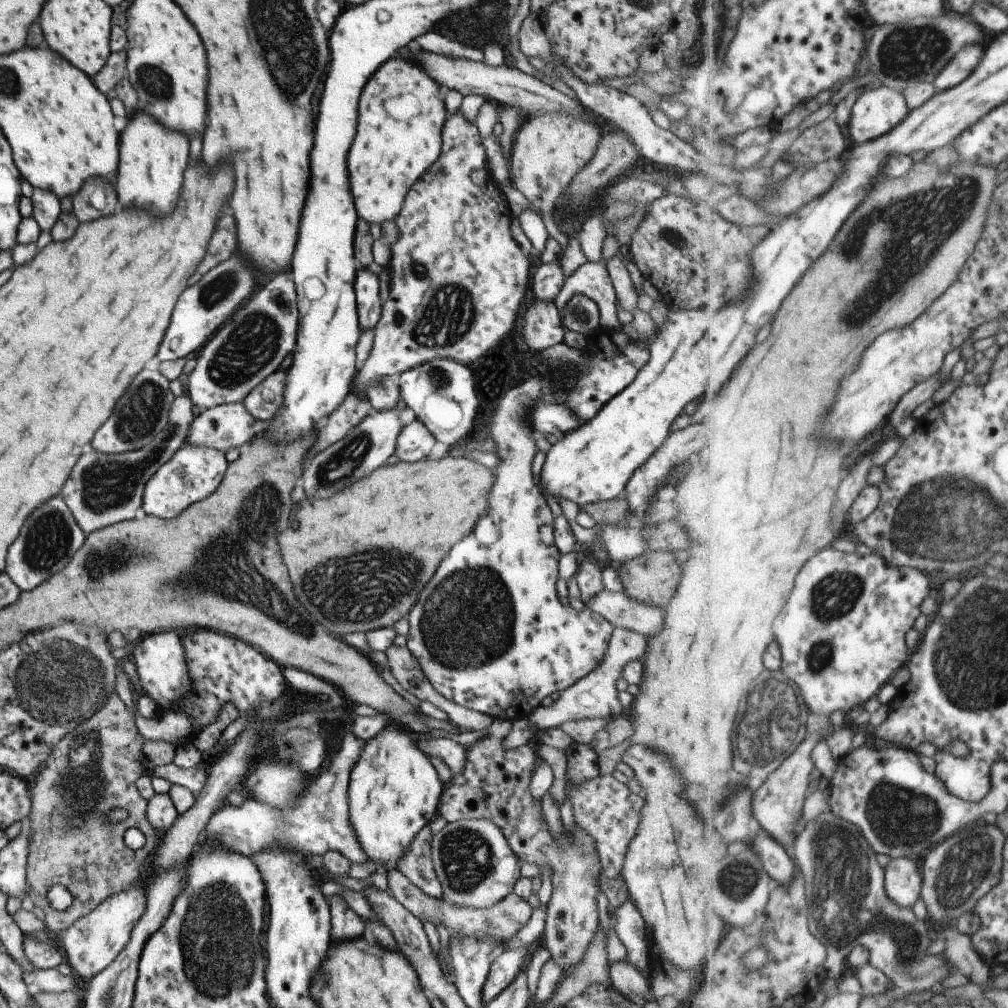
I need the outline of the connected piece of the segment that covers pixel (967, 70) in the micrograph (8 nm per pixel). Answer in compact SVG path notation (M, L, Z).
M965 46L953 60L941 70L934 80L939 92L943 92L961 84L974 72L983 58L983 48L977 46Z

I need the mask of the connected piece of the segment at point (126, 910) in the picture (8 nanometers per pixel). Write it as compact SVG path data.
M140 884L131 886L125 892L109 896L97 908L90 910L89 914L78 918L71 926L58 934L57 938L59 938L65 958L67 958L66 964L71 968L71 974L81 986L121 952L121 948L129 940L133 924L137 924L137 920L145 912L145 904L146 890L143 890Z

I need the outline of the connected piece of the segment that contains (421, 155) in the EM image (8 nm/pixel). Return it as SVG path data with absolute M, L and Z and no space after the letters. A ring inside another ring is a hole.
M399 56L381 64L363 84L357 102L355 138L345 162L358 220L367 224L392 221L411 185L439 156L439 132L447 116L435 96L437 90L413 62Z

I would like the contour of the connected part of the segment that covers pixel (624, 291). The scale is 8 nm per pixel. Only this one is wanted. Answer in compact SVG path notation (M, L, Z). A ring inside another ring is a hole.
M615 254L606 262L607 274L616 294L616 308L621 308L630 314L637 309L637 294L630 281L629 272L623 266L623 257Z

